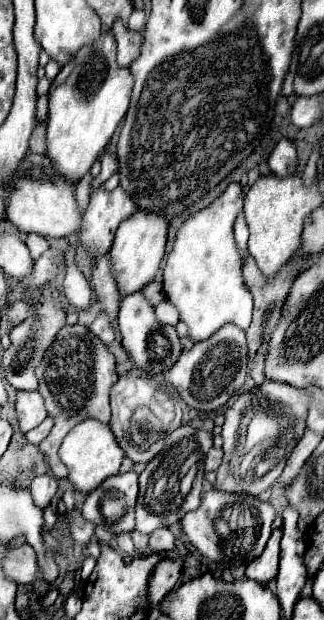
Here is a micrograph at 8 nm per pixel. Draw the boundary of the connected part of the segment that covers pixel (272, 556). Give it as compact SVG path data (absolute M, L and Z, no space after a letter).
M274 529L268 543L266 543L266 549L262 553L262 557L254 559L248 567L246 567L246 577L248 579L254 579L254 581L260 581L260 583L268 583L276 577L278 573L278 553L280 553L280 537L282 537L282 531L280 529Z

